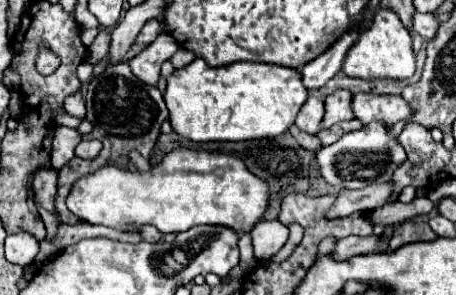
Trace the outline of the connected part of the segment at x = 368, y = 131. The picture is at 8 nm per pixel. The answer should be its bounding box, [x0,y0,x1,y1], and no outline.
[316,122,406,188]

